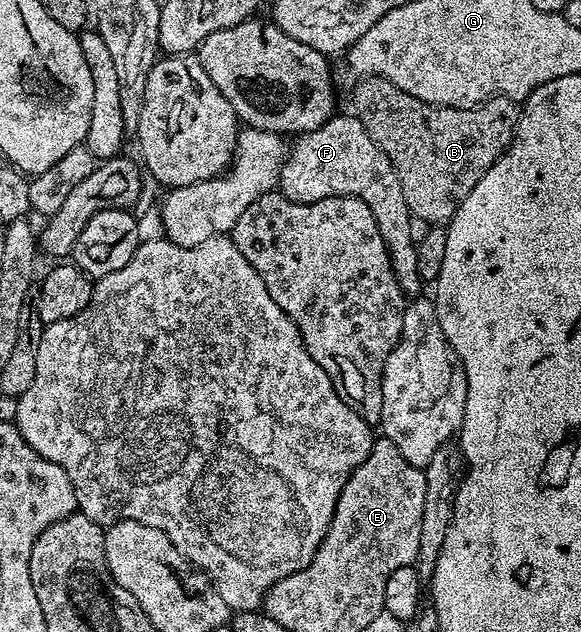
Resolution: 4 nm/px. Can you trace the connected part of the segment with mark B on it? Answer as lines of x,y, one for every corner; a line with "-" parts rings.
386,77
361,79
356,84
352,112
391,159
409,212
430,225
448,223
463,199
471,195
471,187
513,144
519,105
511,97
498,95
472,109
452,109
427,105
407,95
407,91
399,91

